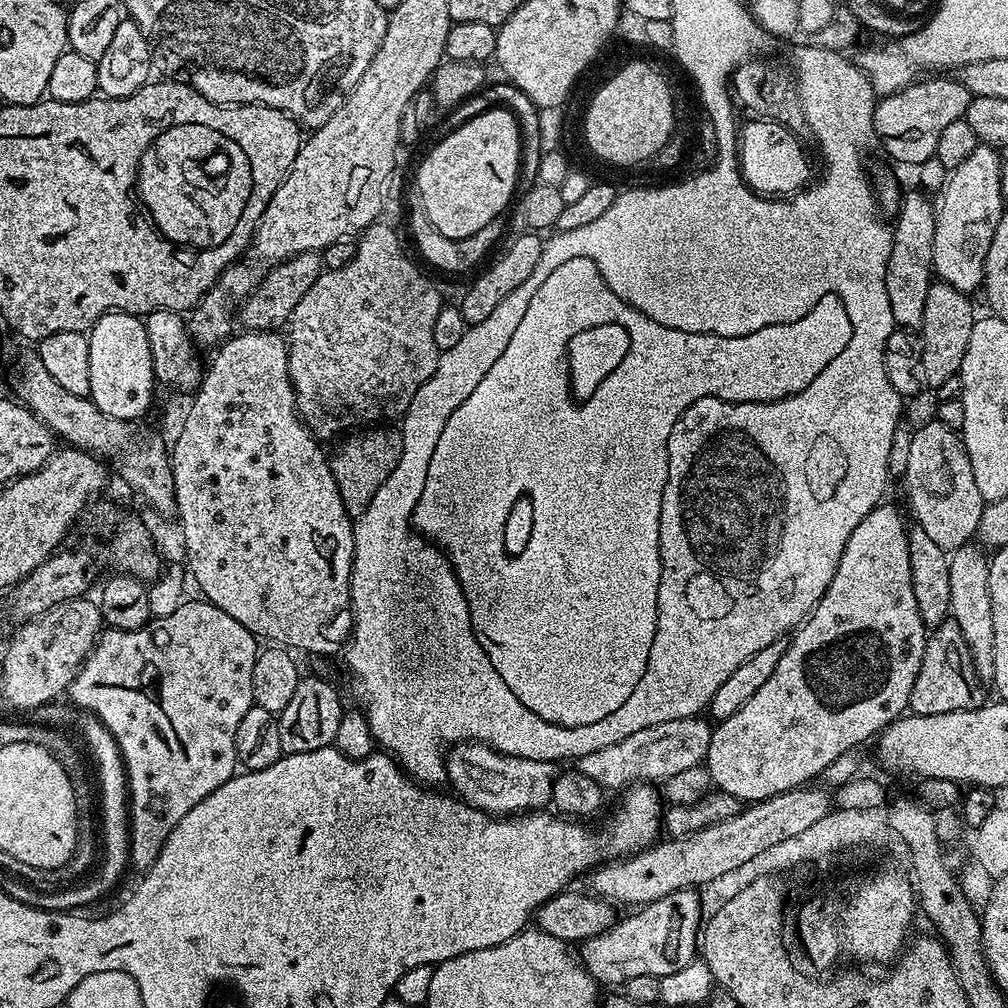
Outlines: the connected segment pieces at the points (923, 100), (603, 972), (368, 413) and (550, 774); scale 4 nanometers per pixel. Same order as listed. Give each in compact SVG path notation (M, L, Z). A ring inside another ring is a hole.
M924 78L917 79L908 84L902 90L898 90L889 96L881 96L875 102L876 109L870 112L872 117L872 127L878 140L884 143L884 148L900 164L913 164L919 166L928 159L935 157L938 138L950 122L961 119L966 114L968 103L971 102L973 95L966 86L962 86L959 79L944 80L941 84L927 84Z
M697 889L674 891L633 912L636 913L626 920L619 919L602 934L579 945L581 964L601 985L622 986L630 978L638 977L662 979L695 961L704 920Z
M374 223L359 233L356 253L340 269L322 272L302 302L294 306L286 332L288 373L296 392L296 409L313 436L324 442L345 430L379 421L376 419L395 404L397 413L407 412L414 394L434 374L440 361L441 350L434 342L434 318L438 318L442 306L440 292L423 272L425 269L404 253L399 234L384 223Z
M457 742L451 745L446 752L445 771L447 781L456 787L454 792L459 799L494 818L547 809L552 803L552 791L558 775L557 765L553 761L511 756L483 742Z

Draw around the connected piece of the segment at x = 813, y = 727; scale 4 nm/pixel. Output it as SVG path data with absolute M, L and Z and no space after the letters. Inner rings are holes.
M889 502L876 505L858 526L854 526L854 534L846 542L846 550L842 550L842 558L838 562L838 570L834 570L834 578L830 586L822 594L822 598L812 609L810 615L795 629L794 635L788 640L788 648L782 654L782 662L770 674L770 679L759 688L758 694L738 710L738 714L730 714L730 718L719 721L713 727L710 738L710 750L706 761L706 769L711 776L711 783L721 792L732 795L739 802L755 802L769 800L783 792L795 788L811 785L822 774L826 766L838 758L840 754L851 748L860 748L863 740L871 741L873 737L884 731L889 724L893 724L905 715L908 708L910 690L914 690L914 678L918 678L918 670L924 653L926 629L922 618L918 614L918 602L914 598L912 585L912 566L910 564L910 550L908 549L909 529L904 529L904 516Z

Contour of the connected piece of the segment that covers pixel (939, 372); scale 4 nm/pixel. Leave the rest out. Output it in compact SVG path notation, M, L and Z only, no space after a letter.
M941 280L933 281L927 291L923 322L920 327L920 374L925 385L935 390L945 380L955 377L961 368L970 333L976 321L971 297Z

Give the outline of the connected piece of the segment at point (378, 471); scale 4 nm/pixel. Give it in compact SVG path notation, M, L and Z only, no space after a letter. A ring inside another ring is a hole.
M368 426L363 430L356 430L345 435L339 441L341 442L340 449L334 454L331 453L330 456L334 482L338 482L338 494L342 494L342 502L346 506L348 515L353 518L358 518L366 510L366 506L370 506L382 482L390 478L390 474L402 458L403 435L397 429L395 432L392 428L376 427L380 426Z

